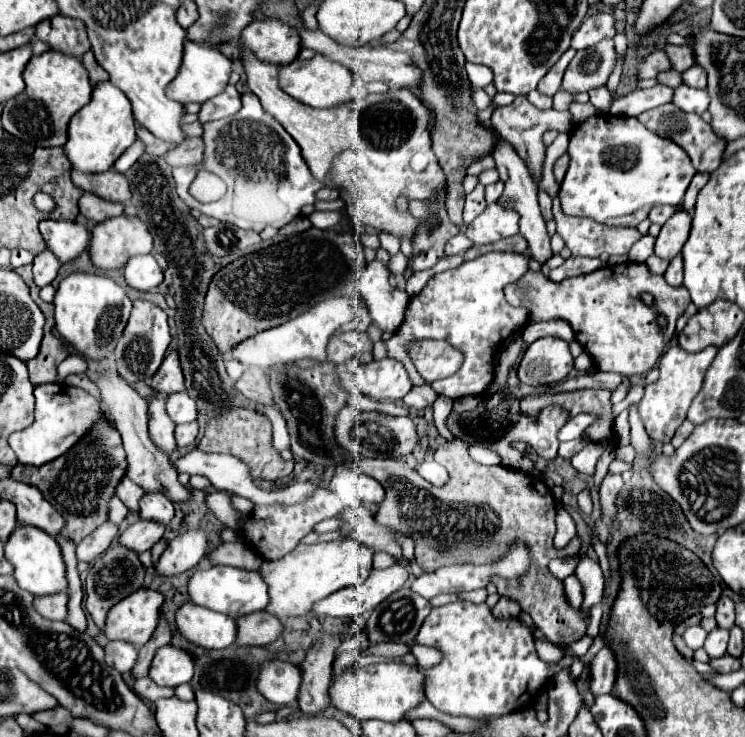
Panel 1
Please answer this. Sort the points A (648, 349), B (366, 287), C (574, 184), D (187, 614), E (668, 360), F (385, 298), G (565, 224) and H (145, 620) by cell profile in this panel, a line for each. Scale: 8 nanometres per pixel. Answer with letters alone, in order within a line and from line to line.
A
B F
C
D
E
G
H

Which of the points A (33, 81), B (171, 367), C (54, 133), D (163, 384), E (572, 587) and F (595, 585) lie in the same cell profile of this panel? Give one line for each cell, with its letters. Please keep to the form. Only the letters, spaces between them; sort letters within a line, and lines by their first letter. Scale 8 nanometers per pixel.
A C
B D
E
F

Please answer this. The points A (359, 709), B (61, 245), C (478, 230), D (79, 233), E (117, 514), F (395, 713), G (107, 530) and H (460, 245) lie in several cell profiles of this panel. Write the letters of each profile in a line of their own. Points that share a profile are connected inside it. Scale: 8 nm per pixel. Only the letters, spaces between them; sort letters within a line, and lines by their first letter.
A F
B D
C
E
G
H

